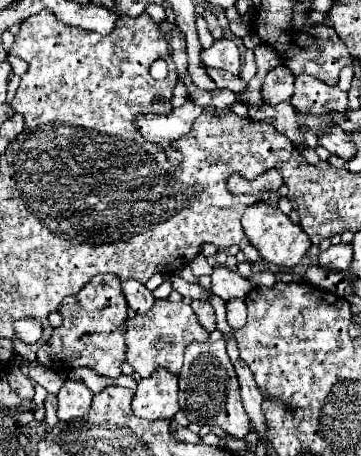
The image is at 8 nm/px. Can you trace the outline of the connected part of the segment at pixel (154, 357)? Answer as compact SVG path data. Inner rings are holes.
M167 299L155 301L151 311L147 315L135 315L127 321L125 329L125 341L127 341L127 363L141 375L149 377L155 369L163 367L171 371L173 375L179 375L183 367L183 351L189 343L197 341L209 341L209 333L199 327L199 321L191 309L189 303L171 303Z

